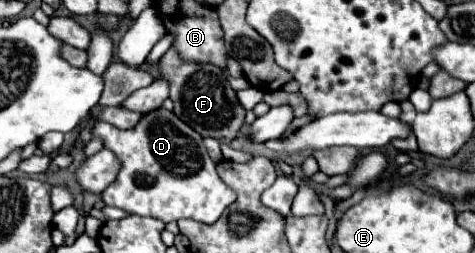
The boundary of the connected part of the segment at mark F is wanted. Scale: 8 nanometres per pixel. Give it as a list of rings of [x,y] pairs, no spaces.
[[[170,48],[160,58],[160,76],[166,78],[170,84],[170,98],[174,102],[174,114],[178,118],[182,118],[198,134],[216,138],[220,144],[230,144],[236,138],[238,130],[244,124],[246,110],[238,102],[236,92],[228,82],[228,76],[220,68],[212,64],[182,62],[178,58],[178,52]]]

